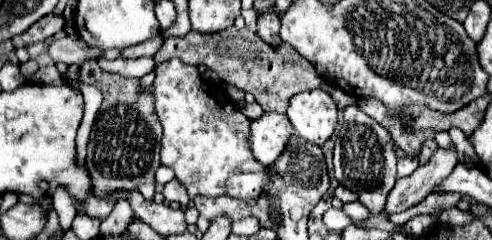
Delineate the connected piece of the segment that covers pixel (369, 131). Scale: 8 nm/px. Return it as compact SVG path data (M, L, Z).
M355 104L343 108L343 126L335 140L335 178L343 186L357 192L357 200L371 212L379 214L385 208L385 200L389 190L397 182L397 158L395 158L395 144L389 132L373 122L367 114L363 114Z

